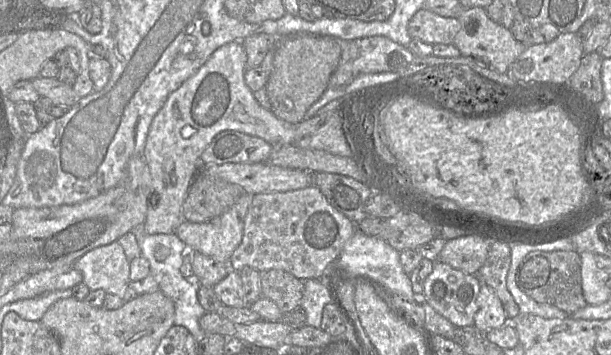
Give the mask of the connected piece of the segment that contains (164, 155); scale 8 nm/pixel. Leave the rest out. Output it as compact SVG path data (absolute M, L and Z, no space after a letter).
M233 41L218 48L209 59L172 92L162 108L155 115L145 143L143 158L149 168L153 193L158 196L156 206L147 210L143 229L146 234L171 234L185 221L182 205L188 190L201 168L200 156L216 135L223 131L234 130L261 138L273 147L292 144L296 125L277 118L270 109L261 106L254 93L245 84L247 55L241 41Z

